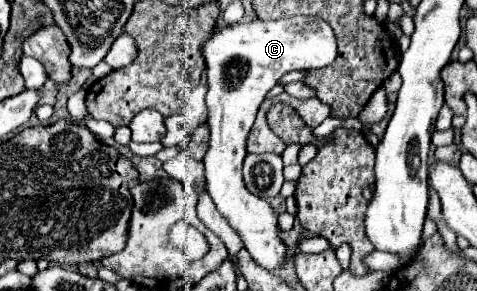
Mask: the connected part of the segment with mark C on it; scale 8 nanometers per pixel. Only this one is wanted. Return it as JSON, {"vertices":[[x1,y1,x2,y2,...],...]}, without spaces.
{"vertices":[[293,16,293,18,283,18,283,20,273,20,273,22,263,22,263,20,251,20,251,22,239,22,233,26,225,26,223,30,215,30,211,40,205,42,203,46,203,56,207,64,207,108,209,108,209,126,211,126,211,140,209,140,209,150,203,158,205,164,205,178,207,178,207,192,211,200,215,202,217,210,221,216,229,222,231,228,241,236,247,252,251,258,263,266,269,272,277,272,285,266,287,260,287,246,279,238,279,224,277,224,277,214,271,208,271,204,259,196,253,196,243,182,243,160,245,160,245,140,247,134,255,122,255,114,265,100,267,92,281,80,287,72,291,70,315,70,315,68,325,68,331,66,333,60,337,58,337,42,333,36,331,26,323,22,319,16]]}

